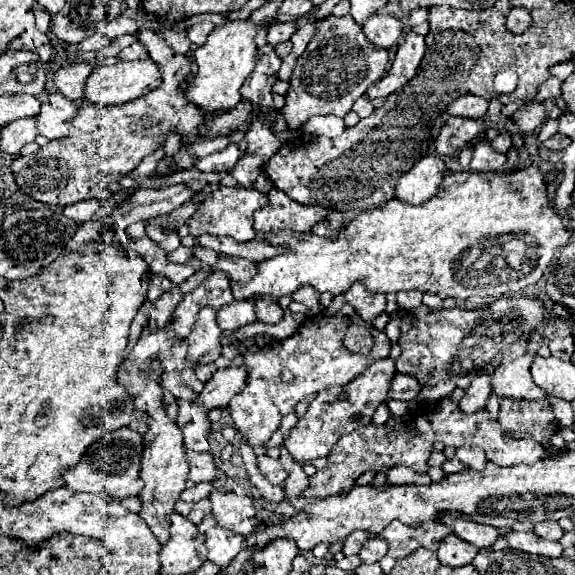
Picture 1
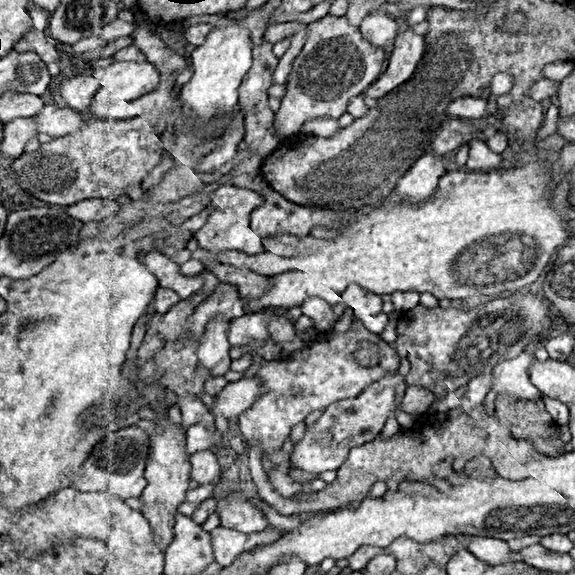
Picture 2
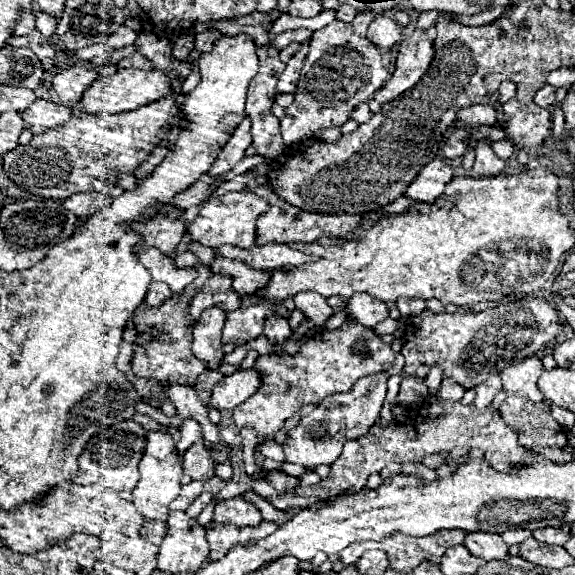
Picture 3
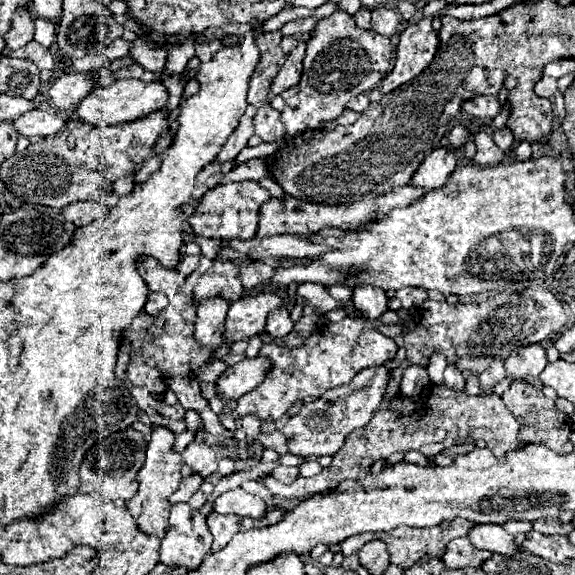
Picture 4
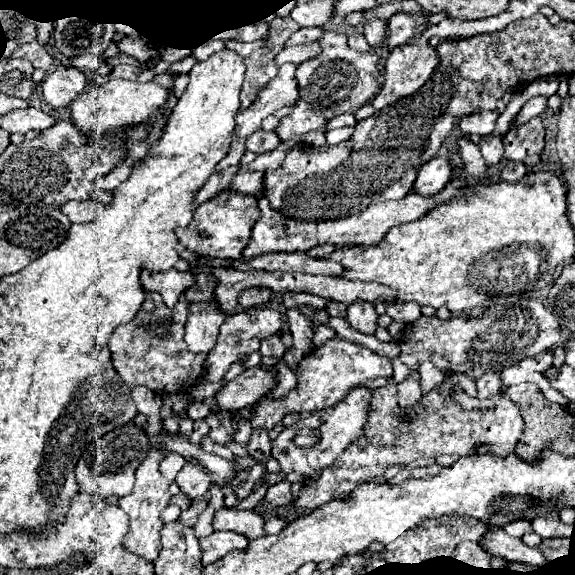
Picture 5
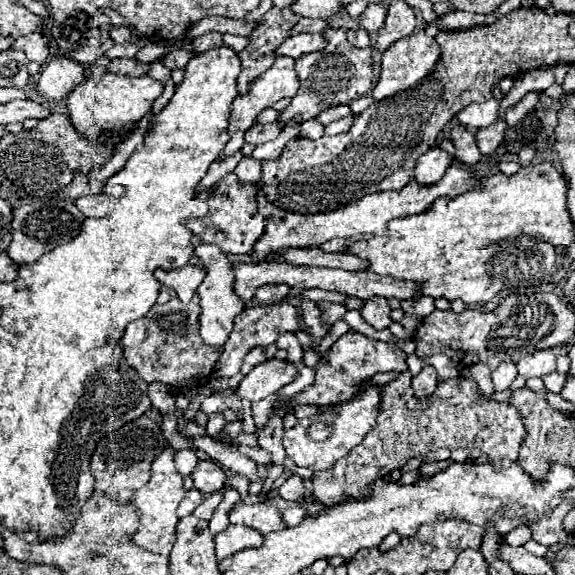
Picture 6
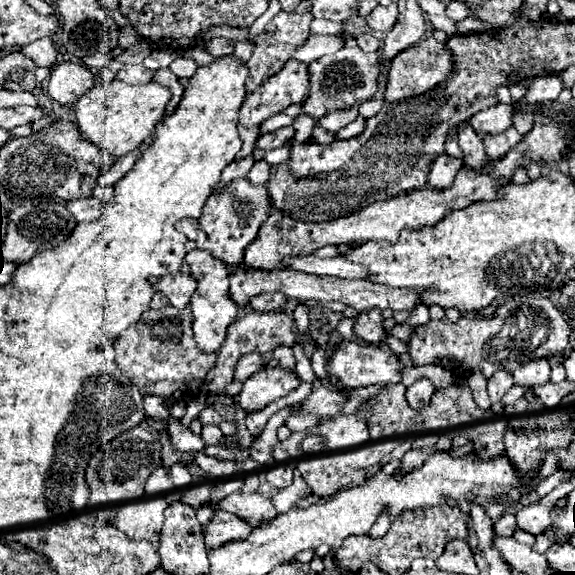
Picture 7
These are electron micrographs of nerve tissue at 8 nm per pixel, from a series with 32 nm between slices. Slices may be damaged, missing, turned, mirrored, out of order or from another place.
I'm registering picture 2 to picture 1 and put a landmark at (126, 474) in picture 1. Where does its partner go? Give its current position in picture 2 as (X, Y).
(129, 473)

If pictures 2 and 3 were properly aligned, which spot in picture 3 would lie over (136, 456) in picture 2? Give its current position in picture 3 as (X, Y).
(130, 450)

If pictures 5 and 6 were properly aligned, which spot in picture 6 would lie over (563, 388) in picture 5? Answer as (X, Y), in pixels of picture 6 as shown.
(566, 396)

